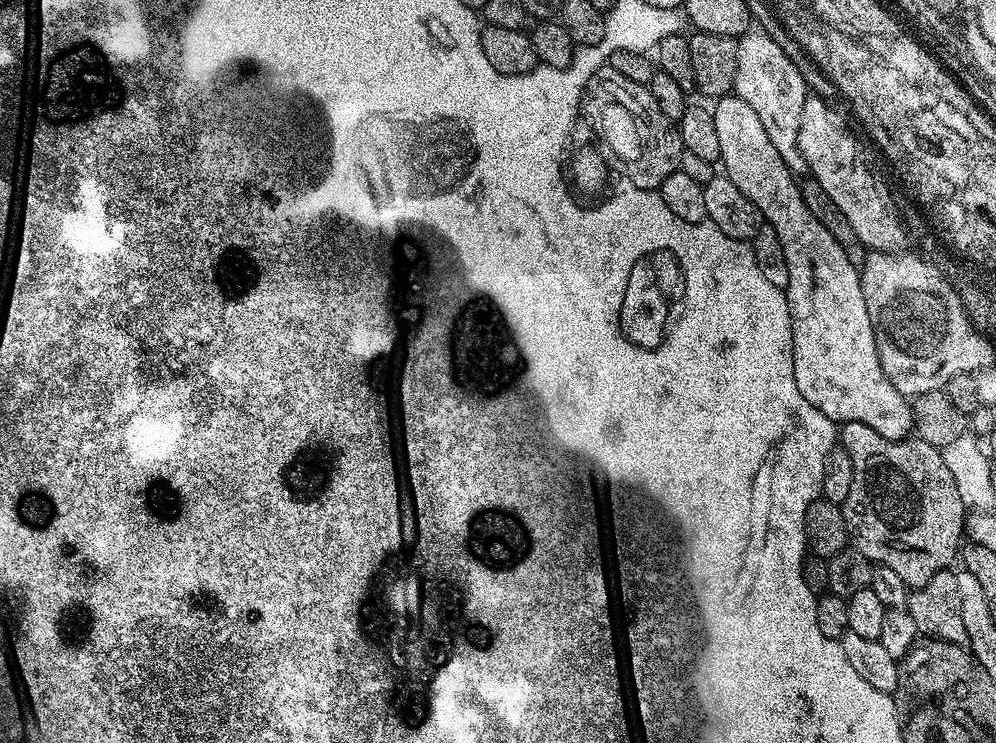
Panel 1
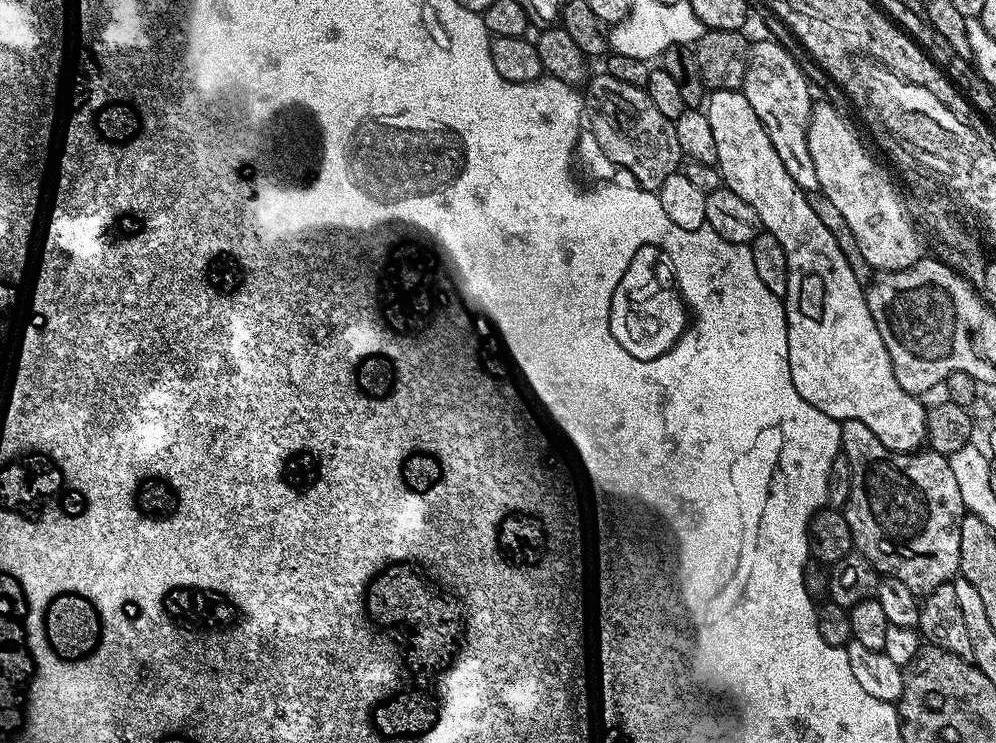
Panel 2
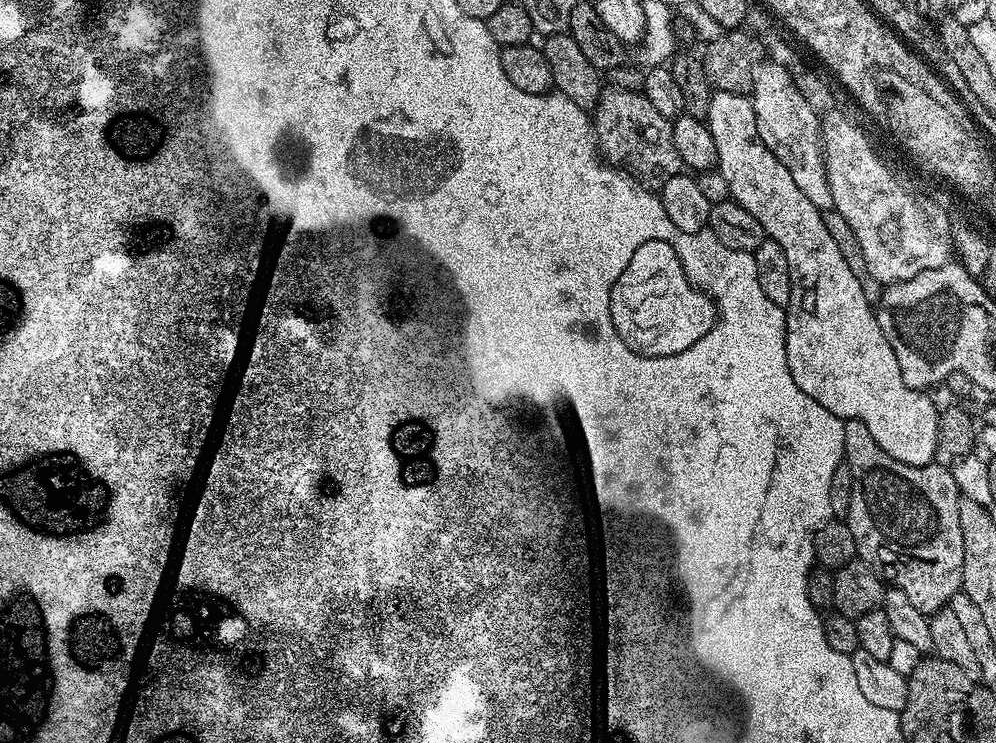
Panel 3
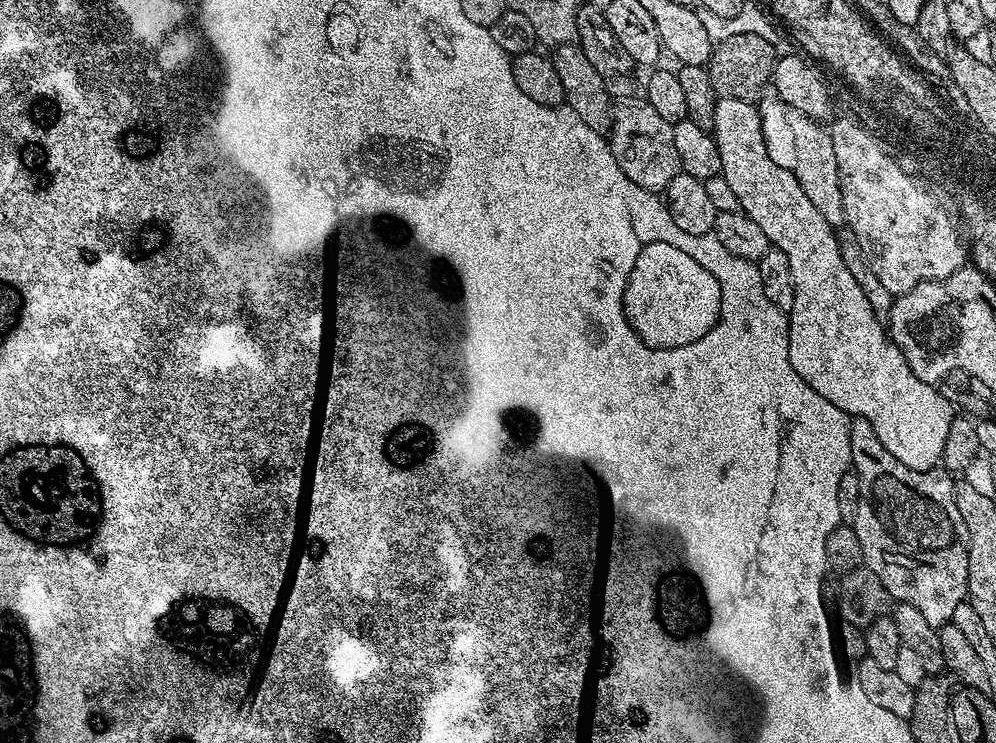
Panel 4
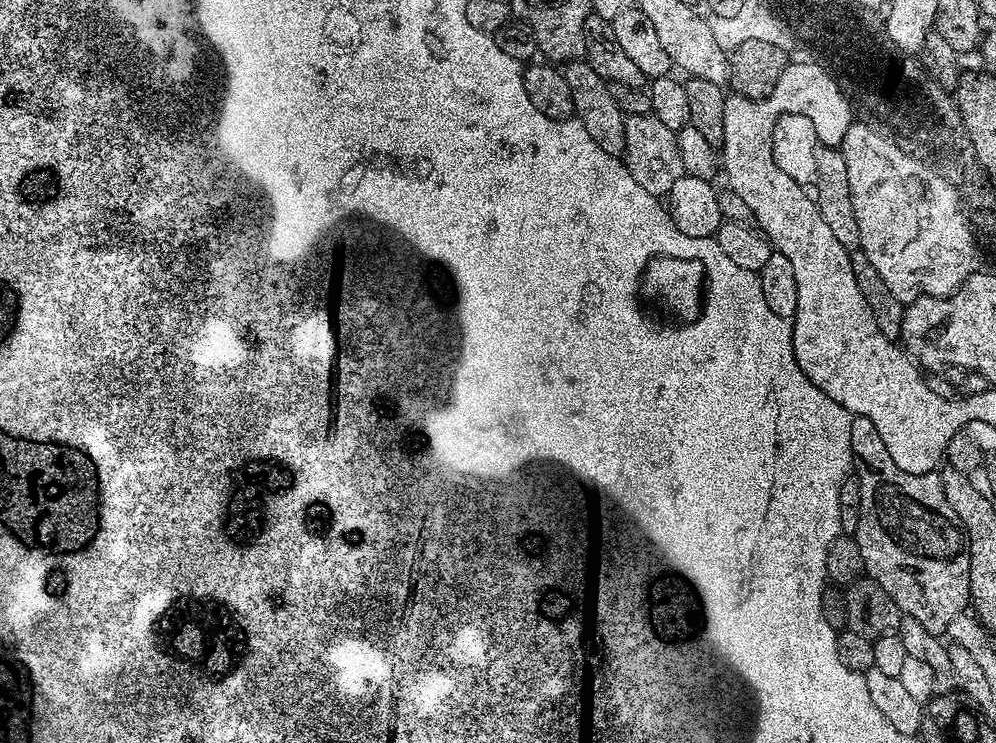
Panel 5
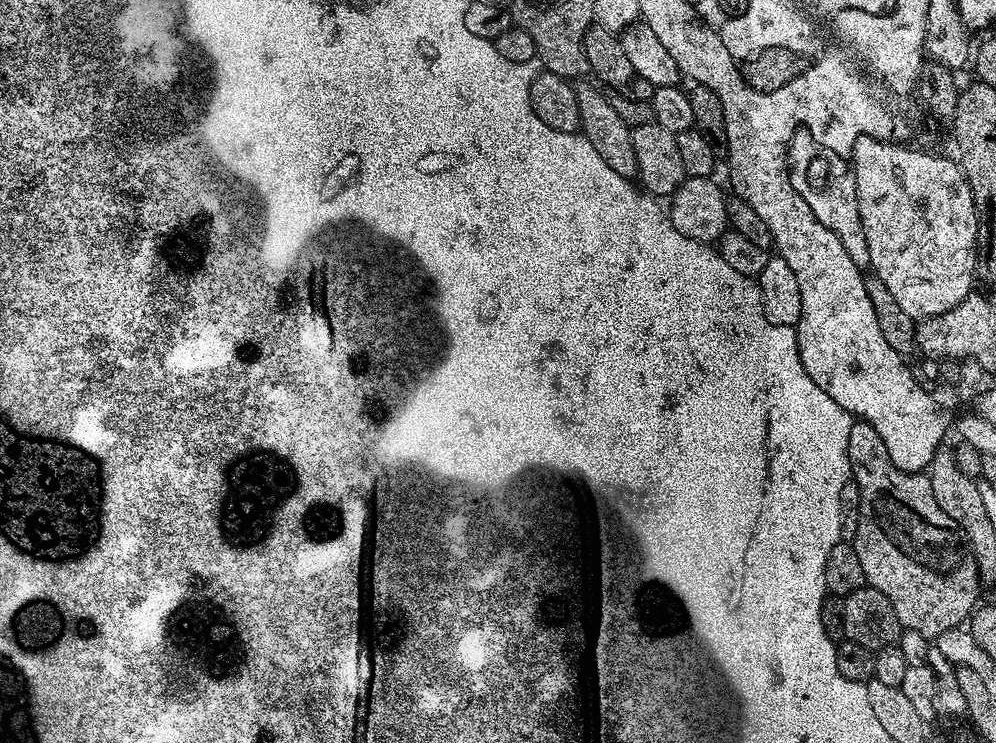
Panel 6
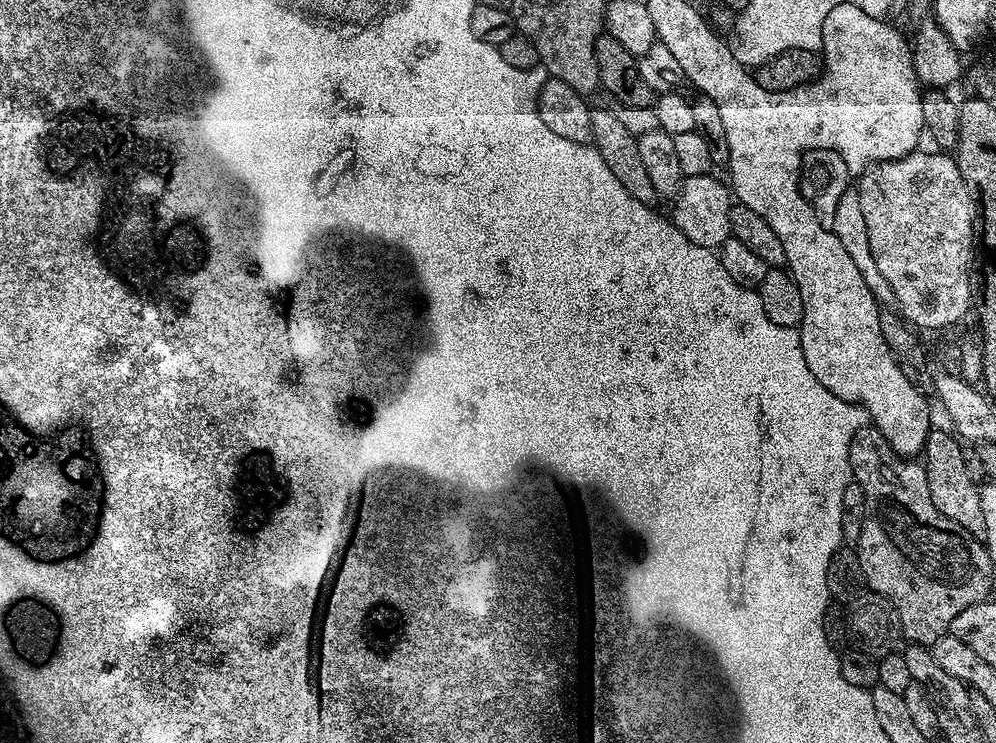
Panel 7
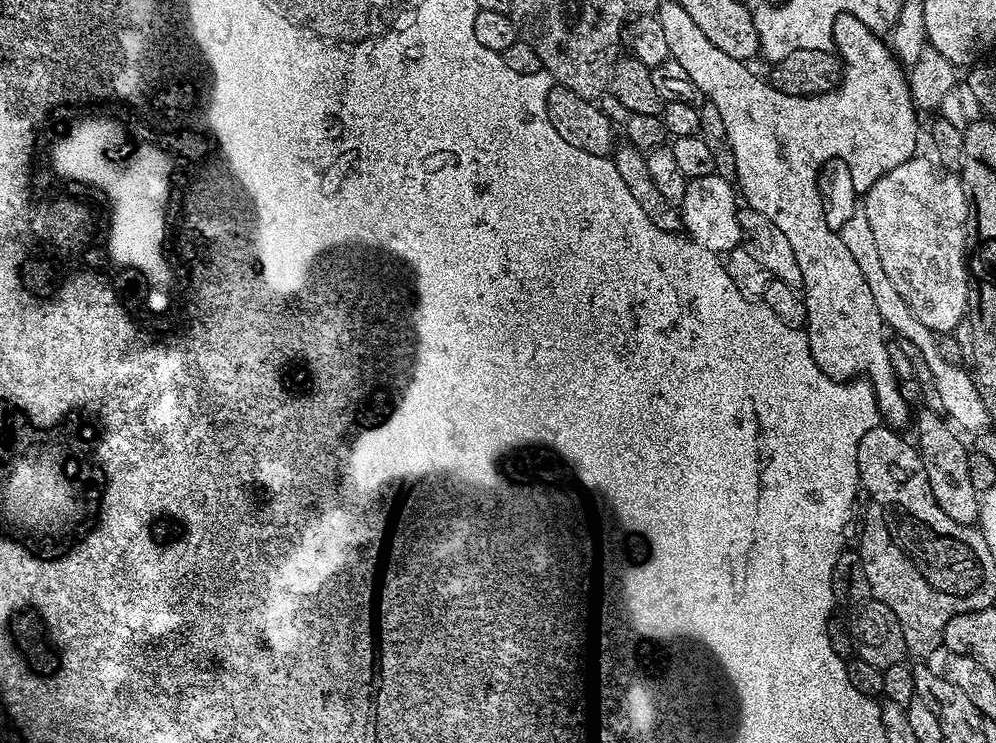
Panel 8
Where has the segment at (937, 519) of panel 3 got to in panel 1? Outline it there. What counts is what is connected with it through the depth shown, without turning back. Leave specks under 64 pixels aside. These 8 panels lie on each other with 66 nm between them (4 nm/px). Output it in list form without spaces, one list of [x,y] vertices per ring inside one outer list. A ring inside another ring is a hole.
[[[862,422],[841,423],[838,428],[838,440],[842,447],[848,451],[850,458],[854,462],[854,482],[850,482],[850,494],[846,494],[842,507],[844,517],[848,523],[848,531],[855,547],[863,552],[872,561],[873,565],[894,570],[894,574],[898,574],[898,578],[902,578],[909,589],[912,590],[926,586],[936,574],[951,569],[953,567],[952,559],[955,556],[957,559],[962,548],[960,539],[963,541],[966,536],[966,509],[962,502],[962,494],[958,494],[958,486],[954,484],[954,474],[950,474],[950,469],[944,461],[943,451],[930,446],[930,442],[919,438],[909,438],[907,440],[882,438],[882,434],[878,434],[878,430],[874,430]]]

